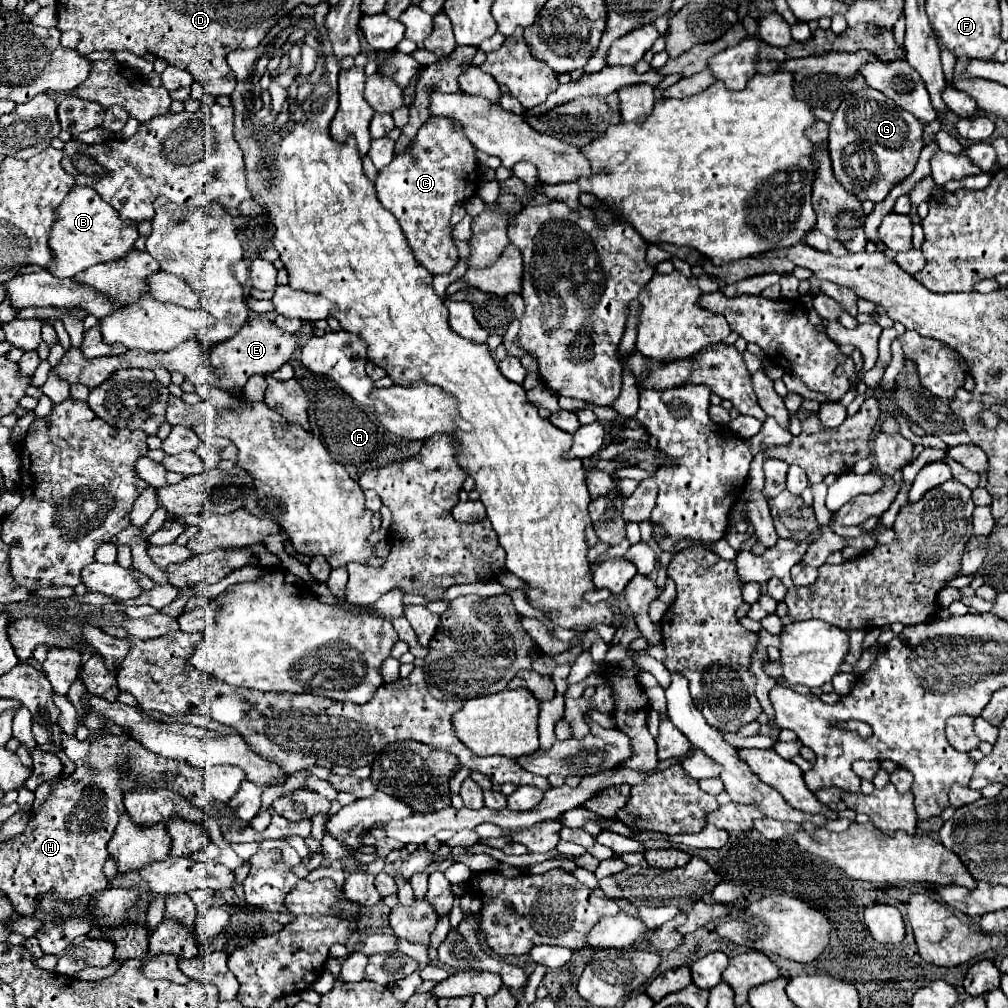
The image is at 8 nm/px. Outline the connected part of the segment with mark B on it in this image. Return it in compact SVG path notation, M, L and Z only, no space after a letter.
M74 187L56 209L56 221L52 227L50 245L56 261L46 269L56 277L74 277L76 273L104 261L120 259L128 253L138 239L138 223L122 219L116 209L106 203L90 187Z

